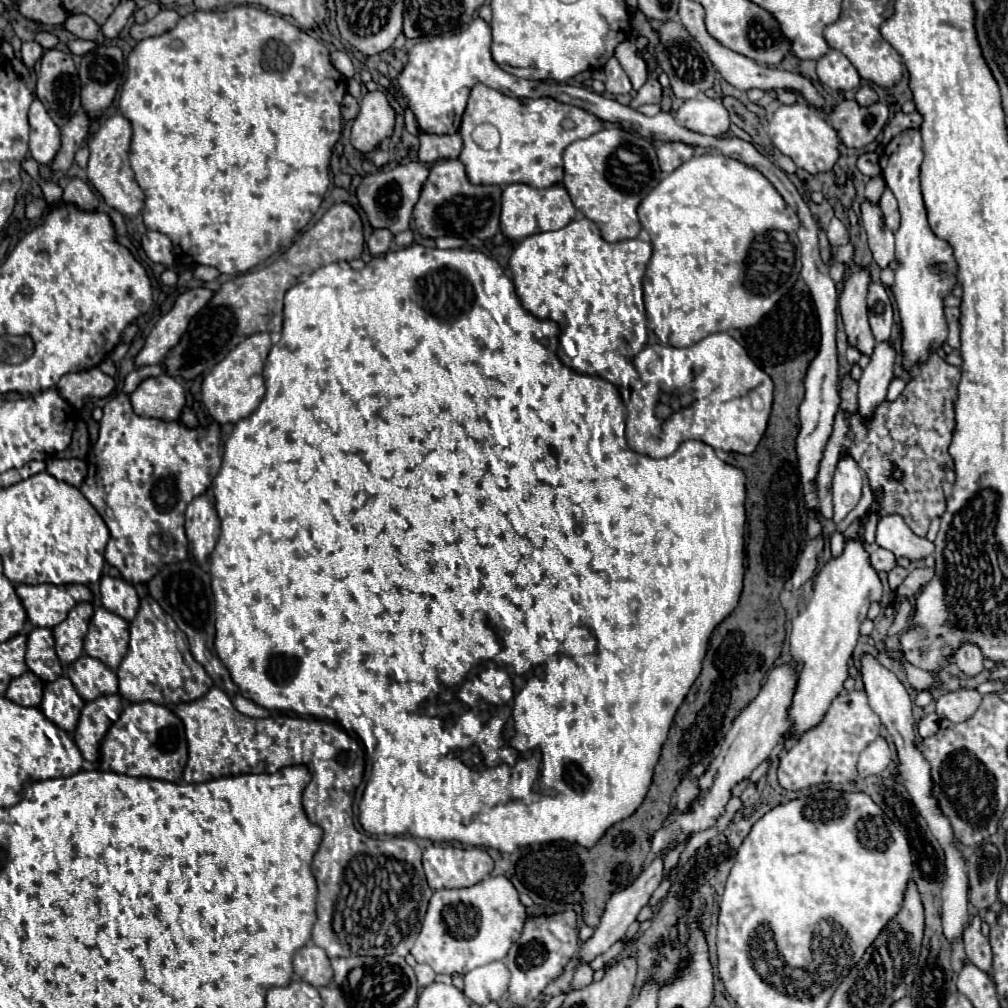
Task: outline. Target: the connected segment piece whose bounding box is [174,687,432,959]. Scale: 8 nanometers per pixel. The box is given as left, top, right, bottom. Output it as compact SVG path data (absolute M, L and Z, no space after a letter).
M212 687L202 699L192 703L182 703L174 713L184 721L186 739L188 739L188 763L184 769L186 783L202 783L228 775L242 773L274 773L282 765L306 765L312 773L312 781L304 789L302 805L306 817L324 829L324 839L318 853L312 861L312 873L318 881L318 921L312 929L312 941L332 957L352 957L352 955L374 955L384 957L390 953L408 955L418 933L422 917L426 915L428 899L432 891L426 883L422 871L422 851L406 836L382 839L382 849L378 839L370 839L356 831L352 819L352 795L363 779L366 755L360 743L346 735L346 731L334 723L320 719L302 719L302 717L280 718L273 716L254 719L238 713L230 697Z

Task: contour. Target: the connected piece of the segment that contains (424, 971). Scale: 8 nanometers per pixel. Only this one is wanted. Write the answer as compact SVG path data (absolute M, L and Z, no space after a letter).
M416 965L414 971L416 971L416 977L418 977L418 985L420 987L426 987L426 985L434 983L436 973L434 973L434 969L430 965Z

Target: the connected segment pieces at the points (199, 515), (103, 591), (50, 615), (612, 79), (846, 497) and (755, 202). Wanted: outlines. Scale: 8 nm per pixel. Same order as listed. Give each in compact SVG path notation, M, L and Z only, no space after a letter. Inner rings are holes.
M196 497L186 509L186 537L192 545L192 555L198 563L206 563L220 537L220 519L210 497Z
M108 575L100 581L100 601L106 609L110 609L126 621L132 621L136 617L140 605L136 589L130 583Z
M16 585L16 593L34 627L56 627L78 603L94 603L86 585Z
M610 57L610 61L604 65L604 73L606 73L606 91L612 95L626 95L632 85L628 75L624 73L622 65L618 63L616 57Z
M844 455L838 461L834 483L832 483L832 495L834 495L834 517L832 517L832 521L836 525L860 501L860 497L862 497L862 485L864 485L864 473L862 473L862 469L852 461L850 455Z
M700 155L700 157L692 157L690 161L682 163L674 173L670 173L666 179L662 179L640 203L638 207L638 217L642 227L648 231L650 239L652 239L652 259L648 263L646 275L644 275L644 305L647 317L648 328L648 345L672 345L672 347L690 347L698 341L702 341L704 337L708 337L710 333L718 333L718 331L728 331L728 329L744 329L744 327L752 327L756 325L796 283L796 279L800 277L802 271L802 263L800 263L800 253L798 253L798 237L796 237L796 213L786 205L786 201L782 201L782 195L774 189L774 185L770 185L770 181L766 181L766 177L762 177L762 173L758 173L756 169L750 169L746 165L742 165L740 161L734 161L730 157L722 157L722 155ZM768 231L784 231L788 241L780 243L772 237L764 237Z

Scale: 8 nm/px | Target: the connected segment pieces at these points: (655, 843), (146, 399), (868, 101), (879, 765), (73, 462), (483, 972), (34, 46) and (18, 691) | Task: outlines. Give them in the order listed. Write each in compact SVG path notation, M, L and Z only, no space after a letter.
M794 663L780 665L780 667L774 667L770 671L768 681L760 689L758 697L754 701L750 701L746 705L746 709L742 709L742 713L736 717L730 733L724 737L718 751L710 759L710 763L706 765L706 771L702 773L702 777L698 777L700 793L698 793L694 805L690 805L690 809L686 809L682 813L672 811L668 815L666 823L654 833L654 837L652 837L652 855L654 857L658 857L664 849L670 851L670 849L678 847L690 835L712 827L724 815L726 805L728 805L728 801L732 797L732 787L738 785L742 779L750 777L750 773L762 761L766 761L770 751L784 739L784 733L786 733L786 729L790 725L788 719L786 719L786 709L790 705L794 685L796 685Z
M148 377L130 393L130 403L134 413L142 417L174 421L180 417L186 397L182 385L178 385L174 377Z
M864 83L864 85L860 85L860 89L856 91L856 101L858 101L860 105L872 105L872 103L878 101L878 95L876 95L876 91L874 91L868 83Z
M878 737L874 743L870 743L860 759L858 759L858 775L864 779L864 777L870 777L870 775L878 775L882 773L888 763L892 761L892 751L886 743L884 737Z
M50 459L46 471L56 479L79 488L86 477L86 463L80 459Z
M492 961L488 965L476 967L464 975L464 995L478 1005L498 1001L510 981L510 971L502 961Z
M26 41L22 43L22 61L26 67L34 67L36 61L42 57L42 45L36 41Z
M26 671L24 675L10 681L6 697L24 707L38 707L42 701L42 687L44 687L42 679L36 677L34 673Z

